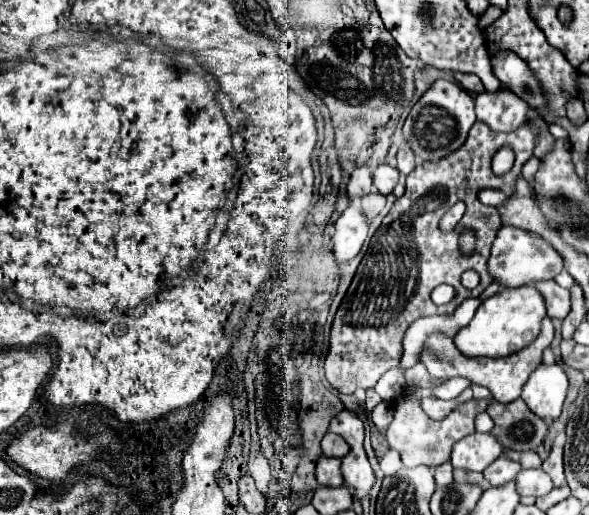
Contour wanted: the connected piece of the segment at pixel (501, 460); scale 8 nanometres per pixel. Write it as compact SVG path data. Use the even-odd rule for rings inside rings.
M501 454L493 464L489 464L489 468L483 472L483 476L491 486L503 486L503 484L511 482L519 470L521 470L519 462L511 460L507 454Z

